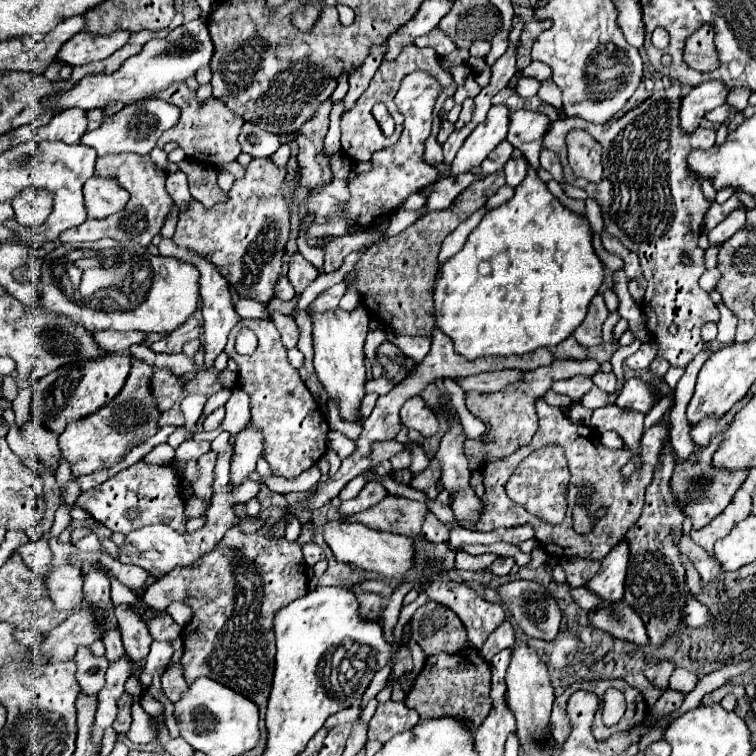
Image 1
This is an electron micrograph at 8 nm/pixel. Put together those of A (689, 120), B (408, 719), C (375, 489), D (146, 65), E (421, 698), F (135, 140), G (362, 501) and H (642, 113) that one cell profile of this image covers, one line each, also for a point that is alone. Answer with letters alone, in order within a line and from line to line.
A
B
C G
D
E
F
H

